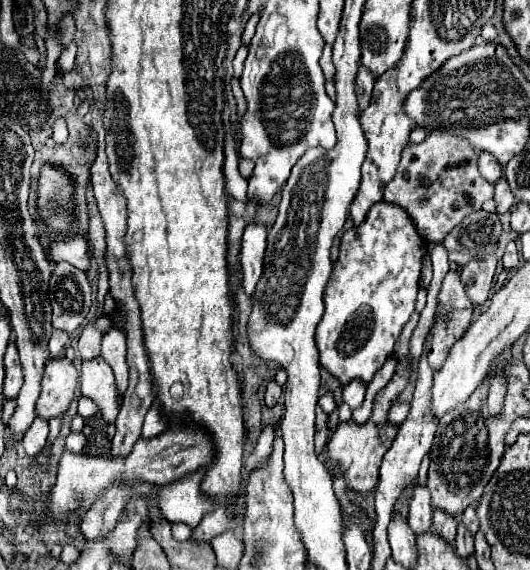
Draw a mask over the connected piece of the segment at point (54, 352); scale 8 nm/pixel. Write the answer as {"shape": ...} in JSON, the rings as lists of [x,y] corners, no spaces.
{"shape":[[[55,330],[51,336],[51,342],[49,342],[51,356],[59,356],[63,352],[63,348],[67,346],[67,342],[69,342],[69,334],[63,330]]]}

